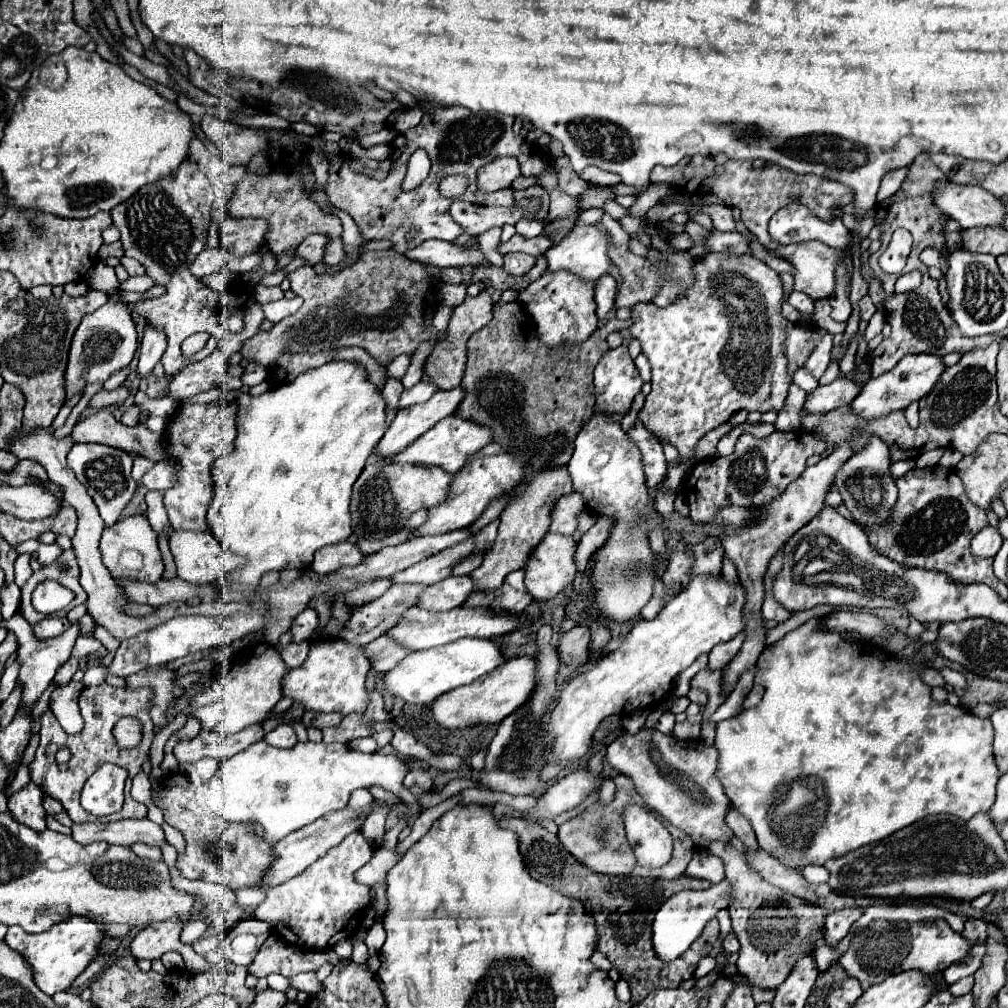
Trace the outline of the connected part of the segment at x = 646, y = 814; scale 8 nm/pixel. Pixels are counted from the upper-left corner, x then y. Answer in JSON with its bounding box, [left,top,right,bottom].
[623,806,673,868]

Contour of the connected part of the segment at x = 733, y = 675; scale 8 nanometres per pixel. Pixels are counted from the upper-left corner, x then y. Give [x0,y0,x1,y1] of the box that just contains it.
[719,444,853,694]

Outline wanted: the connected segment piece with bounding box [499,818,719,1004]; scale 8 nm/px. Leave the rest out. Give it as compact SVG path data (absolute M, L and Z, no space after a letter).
M501 818L499 826L513 830L517 834L521 858L525 862L527 872L535 880L559 890L561 894L565 894L569 898L581 900L585 910L591 916L595 916L597 934L601 934L601 940L597 942L597 950L603 952L611 960L611 964L621 970L621 978L631 988L631 1002L633 1004L641 1002L653 990L679 988L681 982L685 982L693 976L697 962L711 950L713 942L717 940L719 922L709 920L703 934L697 938L697 960L693 960L691 950L689 950L687 954L679 956L677 960L661 962L655 956L653 944L651 944L651 924L653 924L653 916L655 916L657 908L661 908L661 904L669 896L673 896L681 890L707 890L709 888L707 880L689 878L689 876L681 876L677 880L661 880L661 878L633 878L633 876L597 874L597 872L591 872L589 868L585 868L583 864L579 864L563 848L559 838L555 834L551 834L549 830L545 830L541 824L527 824L519 818Z

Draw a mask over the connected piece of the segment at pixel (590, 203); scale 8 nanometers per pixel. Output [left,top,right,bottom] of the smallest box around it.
[581,186,613,210]

